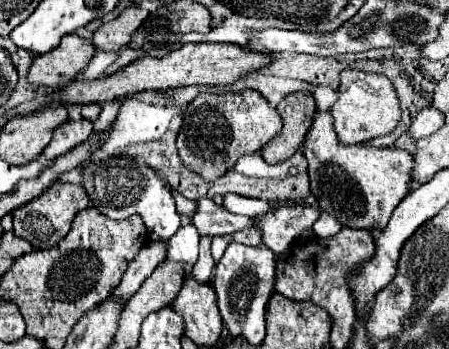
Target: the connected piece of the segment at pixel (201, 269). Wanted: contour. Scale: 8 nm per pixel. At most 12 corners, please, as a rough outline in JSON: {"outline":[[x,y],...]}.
{"outline":[[210,237],[200,239],[200,257],[190,277],[204,285],[212,283],[216,265],[210,255]]}

